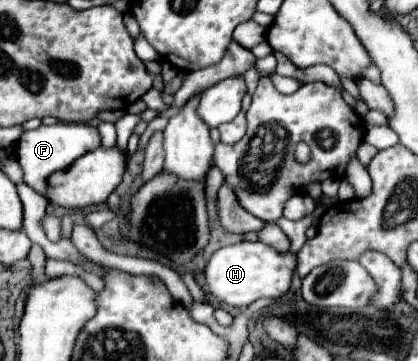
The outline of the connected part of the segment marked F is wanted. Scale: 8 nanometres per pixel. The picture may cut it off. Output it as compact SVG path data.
M57 123L57 125L41 125L33 131L25 131L19 139L17 161L23 169L24 182L36 192L46 196L47 178L56 171L69 167L69 159L79 159L81 155L101 145L101 135L91 123Z

